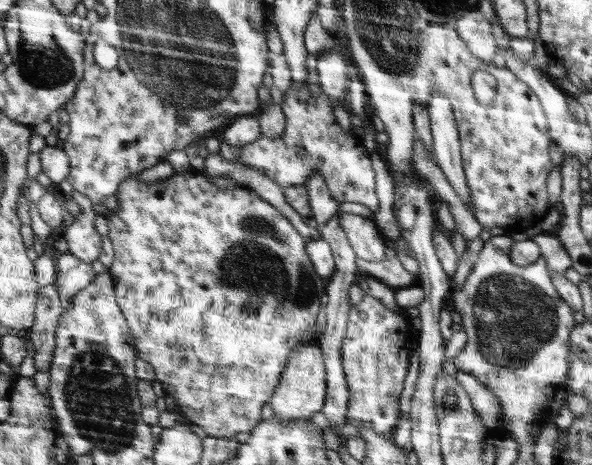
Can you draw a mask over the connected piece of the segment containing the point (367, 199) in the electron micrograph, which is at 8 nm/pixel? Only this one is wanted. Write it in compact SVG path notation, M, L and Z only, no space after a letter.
M308 82L301 87L290 85L284 94L281 109L287 124L281 137L267 137L261 134L254 142L236 148L236 157L241 164L250 164L252 169L264 171L264 175L284 188L306 184L318 173L332 198L339 203L358 202L373 213L379 209L376 198L376 176L370 166L370 158L362 142L354 134L344 134L334 122L332 106L324 90L318 98L312 98Z

